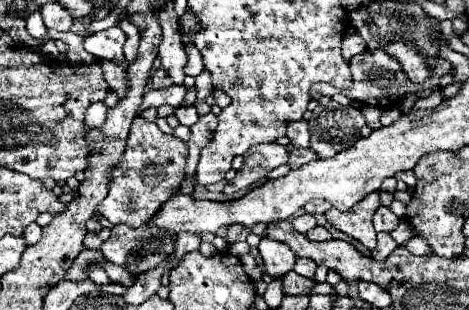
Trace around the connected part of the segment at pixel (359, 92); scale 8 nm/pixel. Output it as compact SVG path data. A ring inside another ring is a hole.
M367 49L365 53L359 53L359 55L355 55L355 57L349 61L351 77L353 77L353 87L341 91L331 84L319 82L320 98L324 96L332 97L341 92L343 95L347 95L349 99L353 99L353 101L361 101L361 103L367 103L367 105L373 105L373 107L381 107L381 109L395 107L395 105L397 105L397 99L401 99L403 95L415 93L415 91L419 91L419 89L435 87L435 85L439 85L439 77L441 77L441 75L451 73L449 61L437 57L437 59L433 59L431 63L433 63L431 77L427 77L425 83L413 83L413 81L409 81L409 77L405 77L405 71L399 67L399 61L397 61L397 59L389 57L383 49L375 49L375 51L369 51L369 49Z

